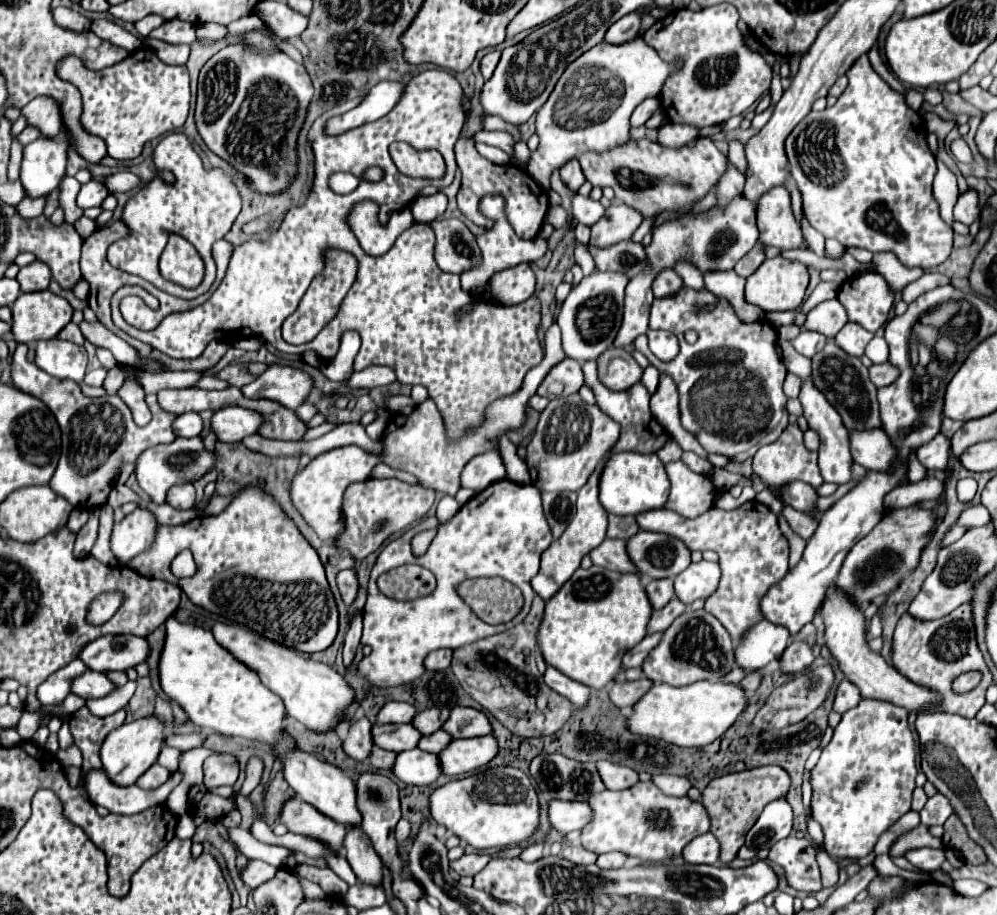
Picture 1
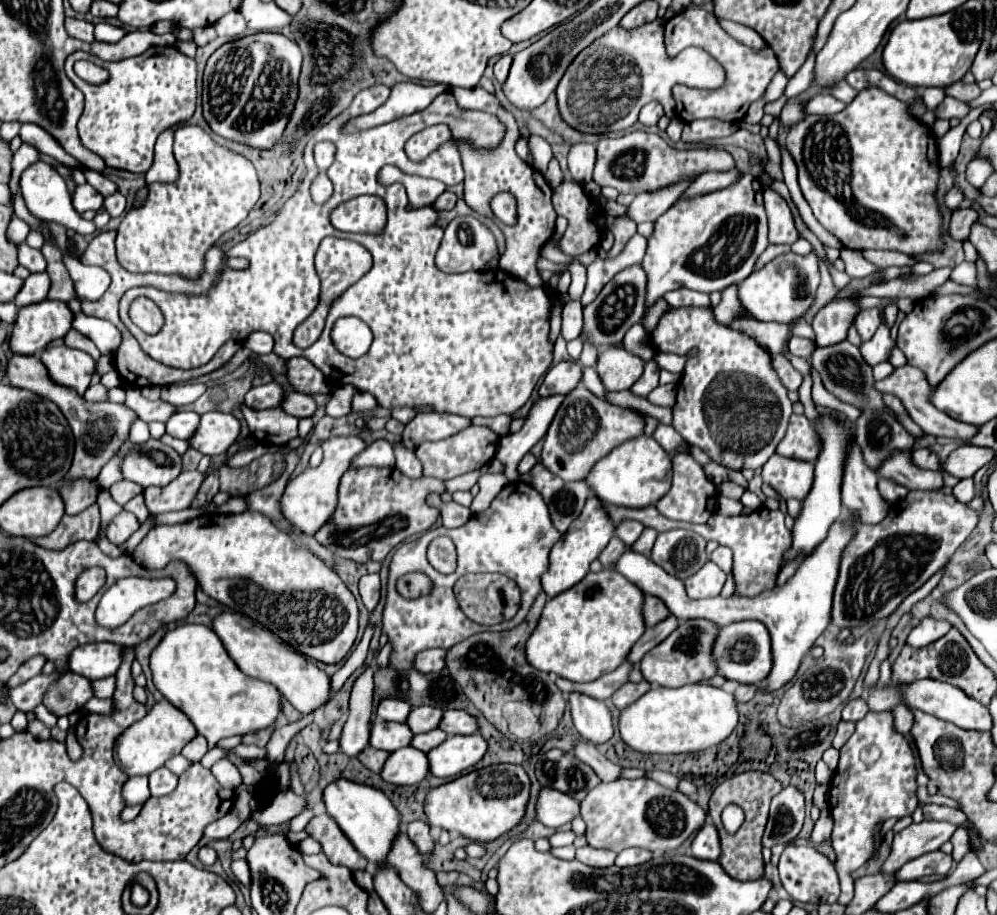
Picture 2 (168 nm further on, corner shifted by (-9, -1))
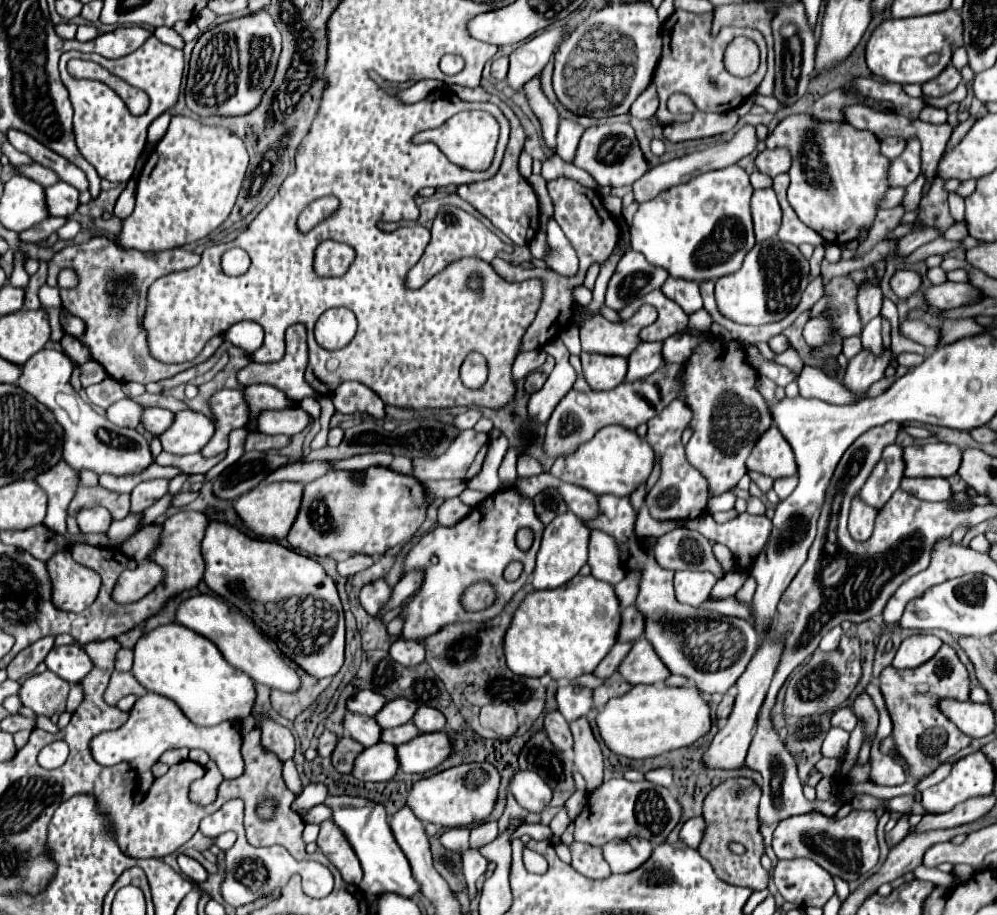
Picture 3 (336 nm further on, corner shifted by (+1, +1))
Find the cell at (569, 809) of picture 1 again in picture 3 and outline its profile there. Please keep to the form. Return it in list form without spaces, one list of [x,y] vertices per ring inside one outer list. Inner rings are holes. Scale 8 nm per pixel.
[[[517,771],[511,777],[509,791],[517,799],[517,803],[525,807],[529,813],[541,813],[549,805],[553,795],[545,781],[531,771]]]

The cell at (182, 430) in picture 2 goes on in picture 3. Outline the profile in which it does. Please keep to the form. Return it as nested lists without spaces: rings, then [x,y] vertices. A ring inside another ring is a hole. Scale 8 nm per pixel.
[[[145,407],[141,413],[141,425],[145,427],[145,431],[149,431],[151,435],[159,435],[163,433],[163,429],[167,429],[167,425],[171,425],[173,421],[173,413],[167,409],[159,409],[159,407]]]

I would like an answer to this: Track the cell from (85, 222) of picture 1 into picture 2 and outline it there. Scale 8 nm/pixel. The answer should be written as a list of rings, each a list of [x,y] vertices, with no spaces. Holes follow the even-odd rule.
[[[37,161],[33,165],[29,165],[23,175],[21,175],[21,191],[23,191],[23,197],[25,197],[25,203],[29,207],[29,211],[39,217],[41,221],[55,221],[55,223],[61,223],[65,225],[67,229],[73,229],[81,235],[89,235],[89,233],[95,233],[97,227],[93,221],[85,221],[75,209],[73,209],[73,203],[71,203],[71,195],[65,187],[65,179],[57,173],[57,169],[45,161]]]

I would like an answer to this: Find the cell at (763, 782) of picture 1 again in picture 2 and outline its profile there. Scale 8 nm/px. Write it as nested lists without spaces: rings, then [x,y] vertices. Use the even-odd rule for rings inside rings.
[[[745,771],[739,773],[731,779],[725,779],[723,783],[719,783],[711,795],[709,801],[709,815],[719,831],[721,837],[721,857],[719,863],[721,867],[739,881],[747,881],[747,879],[759,879],[763,877],[763,857],[761,857],[761,835],[767,823],[767,815],[769,815],[769,803],[773,799],[773,795],[777,795],[783,789],[783,785],[769,773],[763,771]],[[729,803],[737,803],[739,807],[745,809],[745,821],[743,825],[737,829],[737,833],[729,833],[723,823],[721,823],[721,811],[725,805]]]

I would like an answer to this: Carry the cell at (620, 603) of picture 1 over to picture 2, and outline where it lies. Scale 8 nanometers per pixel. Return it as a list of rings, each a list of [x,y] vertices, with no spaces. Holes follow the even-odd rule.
[[[603,569],[599,573],[587,573],[577,585],[547,601],[539,625],[529,637],[527,659],[535,669],[555,673],[569,681],[589,683],[609,671],[615,671],[627,659],[629,651],[633,649],[633,645],[639,641],[643,633],[645,633],[643,591],[631,581],[627,581],[625,577],[621,577],[619,573]]]

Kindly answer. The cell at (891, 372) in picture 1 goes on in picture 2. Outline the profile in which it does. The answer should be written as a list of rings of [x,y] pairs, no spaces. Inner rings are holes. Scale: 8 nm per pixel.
[[[903,365],[899,369],[895,369],[889,377],[881,379],[875,383],[875,387],[883,393],[891,393],[895,397],[901,399],[901,403],[905,405],[905,409],[909,411],[911,419],[929,435],[943,435],[943,437],[949,437],[949,439],[955,439],[955,441],[967,441],[969,435],[973,435],[973,431],[977,431],[975,425],[969,425],[969,423],[961,423],[957,419],[951,419],[949,415],[945,415],[943,411],[939,411],[933,403],[931,403],[931,387],[925,379],[925,373],[913,365]]]

